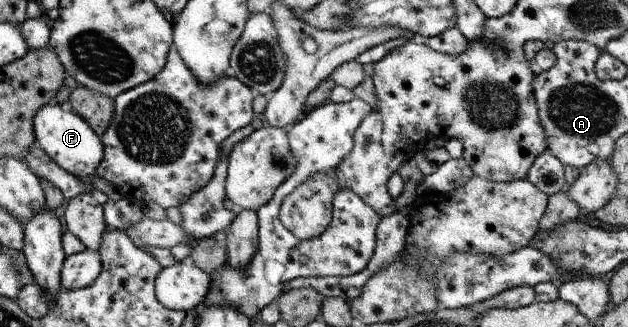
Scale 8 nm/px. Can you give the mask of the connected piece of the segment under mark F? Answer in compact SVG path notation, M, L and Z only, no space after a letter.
M50 103L41 107L33 119L35 141L50 159L63 170L85 181L95 175L103 161L104 146L102 137L95 132L88 121L81 118L69 106Z

